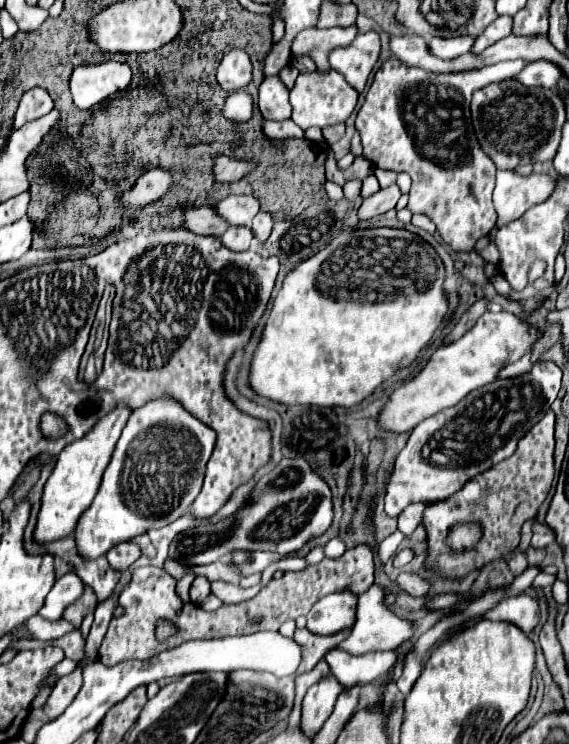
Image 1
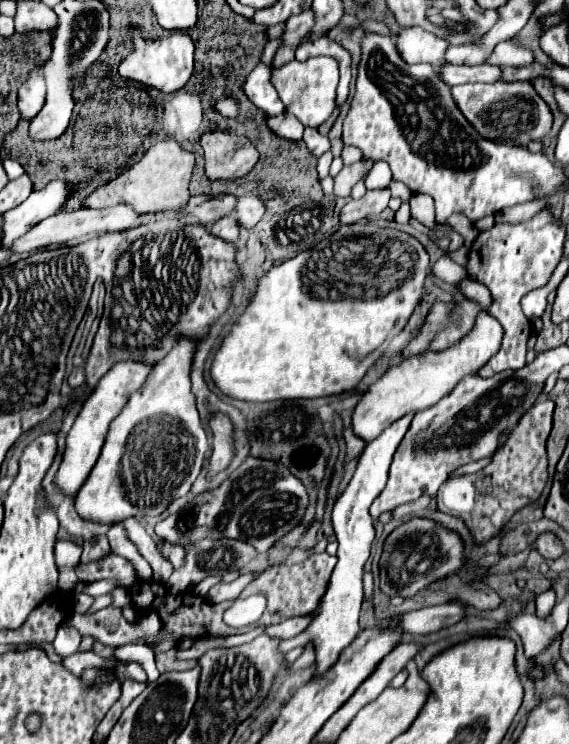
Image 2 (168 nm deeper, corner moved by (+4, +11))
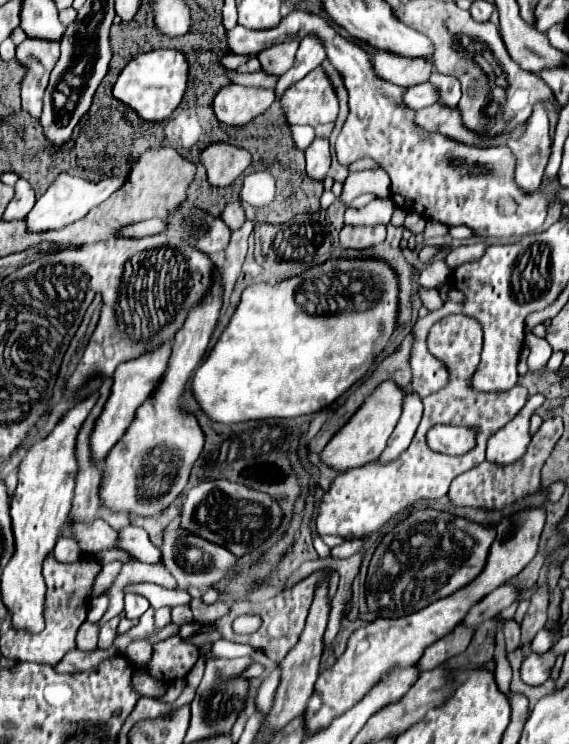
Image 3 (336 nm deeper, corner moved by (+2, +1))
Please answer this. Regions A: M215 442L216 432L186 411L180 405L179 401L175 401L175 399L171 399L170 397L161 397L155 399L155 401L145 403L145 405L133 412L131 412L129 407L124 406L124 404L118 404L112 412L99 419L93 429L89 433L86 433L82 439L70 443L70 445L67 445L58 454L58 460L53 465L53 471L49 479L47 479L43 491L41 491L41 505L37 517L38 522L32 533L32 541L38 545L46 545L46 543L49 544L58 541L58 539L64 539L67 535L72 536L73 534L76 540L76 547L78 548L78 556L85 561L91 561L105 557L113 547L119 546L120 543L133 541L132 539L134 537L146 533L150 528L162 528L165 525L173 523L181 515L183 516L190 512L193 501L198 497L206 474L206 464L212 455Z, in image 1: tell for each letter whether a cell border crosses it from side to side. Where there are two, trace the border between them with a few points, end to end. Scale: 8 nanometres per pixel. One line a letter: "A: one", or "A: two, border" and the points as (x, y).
A: two, border (131, 412), (103, 471), (97, 493), (77, 519), (73, 533)

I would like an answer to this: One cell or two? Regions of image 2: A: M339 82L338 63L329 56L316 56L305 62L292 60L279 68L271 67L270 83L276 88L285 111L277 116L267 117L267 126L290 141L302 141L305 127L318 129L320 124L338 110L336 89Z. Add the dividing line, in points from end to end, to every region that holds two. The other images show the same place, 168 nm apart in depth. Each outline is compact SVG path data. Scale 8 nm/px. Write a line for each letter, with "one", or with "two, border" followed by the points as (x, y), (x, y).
A: two, border (284, 111), (291, 112), (305, 126)

